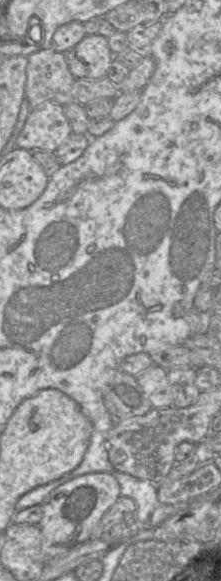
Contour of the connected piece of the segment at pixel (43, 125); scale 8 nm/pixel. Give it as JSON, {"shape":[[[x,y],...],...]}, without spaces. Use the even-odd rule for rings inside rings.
{"shape":[[[46,101],[32,108],[16,139],[16,147],[54,152],[72,133],[63,105]]]}

